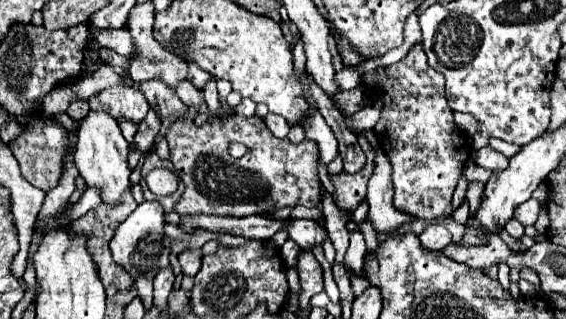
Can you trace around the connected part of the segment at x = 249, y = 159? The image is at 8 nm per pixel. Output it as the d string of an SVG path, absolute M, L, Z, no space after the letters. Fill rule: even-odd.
M192 115L178 117L168 133L170 161L184 183L184 193L176 203L178 215L226 215L246 217L262 215L268 209L280 207L318 207L320 179L318 179L318 145L310 139L294 145L288 139L278 139L270 133L260 117L226 115L214 117L200 127ZM240 141L250 153L244 159L228 155L228 143Z

